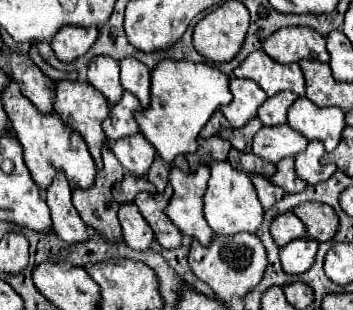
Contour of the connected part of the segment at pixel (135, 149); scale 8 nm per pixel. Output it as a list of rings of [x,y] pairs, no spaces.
[[[127,135],[111,143],[111,151],[121,161],[121,165],[137,177],[143,177],[155,159],[155,147],[141,135]]]

